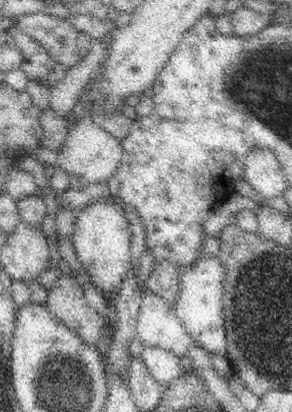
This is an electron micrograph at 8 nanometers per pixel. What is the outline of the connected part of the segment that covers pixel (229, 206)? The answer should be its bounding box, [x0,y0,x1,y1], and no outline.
[205,194,264,235]

